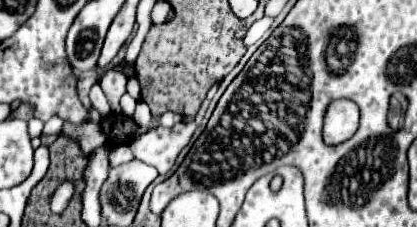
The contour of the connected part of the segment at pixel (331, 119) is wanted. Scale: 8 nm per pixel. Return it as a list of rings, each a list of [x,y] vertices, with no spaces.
[[[339,99],[333,101],[325,115],[325,127],[323,127],[323,143],[339,145],[357,131],[359,125],[359,109],[353,101]]]

